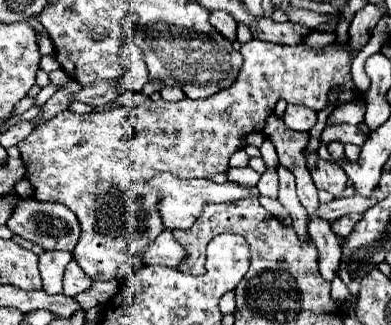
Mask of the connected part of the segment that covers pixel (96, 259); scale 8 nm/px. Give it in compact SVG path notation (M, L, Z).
M252 38L250 42L242 44L240 52L244 56L244 66L240 70L238 82L228 90L222 90L206 100L188 100L188 98L178 102L146 100L134 108L118 106L114 110L106 110L98 114L94 112L72 114L66 110L66 112L60 112L50 122L38 126L34 134L30 134L18 144L22 160L26 164L26 180L30 180L36 200L62 202L78 216L82 226L82 236L72 254L78 266L92 280L112 280L116 276L118 262L128 260L128 256L124 254L124 248L128 246L130 238L138 238L144 234L146 242L148 238L152 242L164 230L162 222L158 222L156 230L148 228L148 220L158 220L158 196L152 200L144 200L144 198L134 200L130 198L126 184L140 184L146 178L150 178L150 174L158 174L158 172L170 172L170 174L188 176L188 178L208 178L218 172L226 172L228 158L236 150L244 148L244 138L248 134L260 132L264 128L266 118L272 114L278 100L286 100L288 104L304 104L320 112L330 104L328 92L332 88L338 88L338 98L334 108L346 102L354 102L356 98L362 98L362 92L354 86L350 76L350 64L354 60L350 54L350 44L330 44L322 50L312 50L310 46L290 46L288 70L290 70L290 56L292 56L294 64L298 66L296 70L306 72L298 78L304 84L300 90L286 90L286 46L274 46L270 42Z

